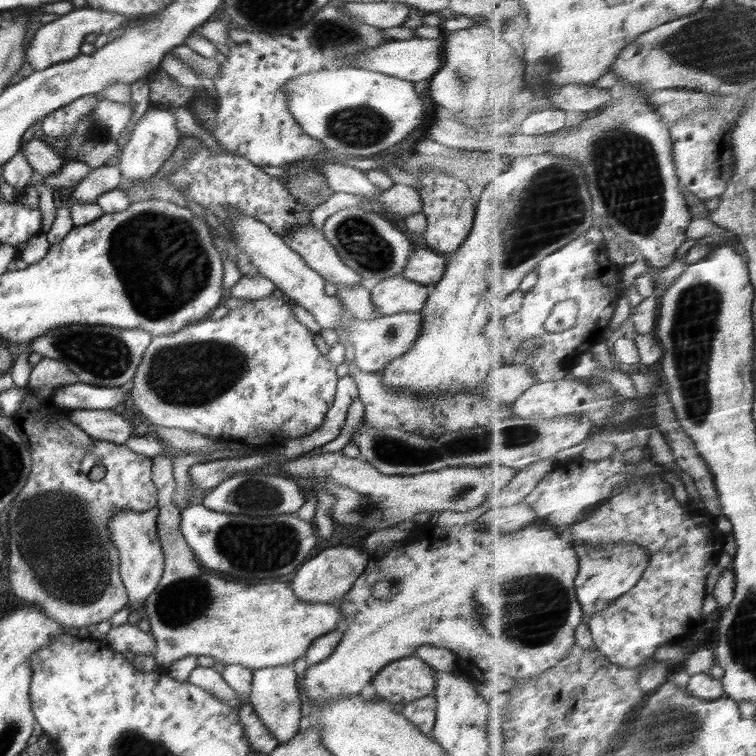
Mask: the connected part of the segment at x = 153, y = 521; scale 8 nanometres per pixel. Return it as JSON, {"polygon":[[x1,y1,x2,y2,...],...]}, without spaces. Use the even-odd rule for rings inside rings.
{"polygon":[[158,506,142,513,122,510,116,512,108,522,108,529,112,530,112,540,119,552,122,586,126,588,127,604,132,609,146,604,146,600,156,590,164,572,165,557,157,533,158,513]]}

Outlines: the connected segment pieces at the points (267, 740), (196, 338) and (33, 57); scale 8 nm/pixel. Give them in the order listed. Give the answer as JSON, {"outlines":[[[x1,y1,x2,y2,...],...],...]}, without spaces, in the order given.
{"outlines":[[[244,702,239,707,239,721,244,725,246,731,246,739,250,743,250,747,260,753,260,755,268,755,280,745,281,742,270,733,270,730,264,726,259,716,256,716,252,705]],[[268,296,259,300,247,300,242,308,228,310,228,314,221,320,204,320,197,324,184,326,172,334,152,335,142,361,138,365,134,378,130,381,129,396,133,404,140,410,143,417,152,423,152,426,165,428,182,428,204,436,219,440,244,440,244,444,282,444,288,438,300,438,314,432,324,423,327,410,334,401,337,382,336,366,326,356,323,356,314,343,314,334,304,324,300,324,293,312,294,305,285,297,273,298]],[[82,7,72,9,69,13,58,16,54,21,41,24,32,38,31,44,25,52,25,60,29,62,33,71,44,70,53,64,69,61,80,54,80,46,84,43,84,37,90,32,96,34,110,34,121,27,126,27,129,22,126,15,112,11,102,11]]]}

